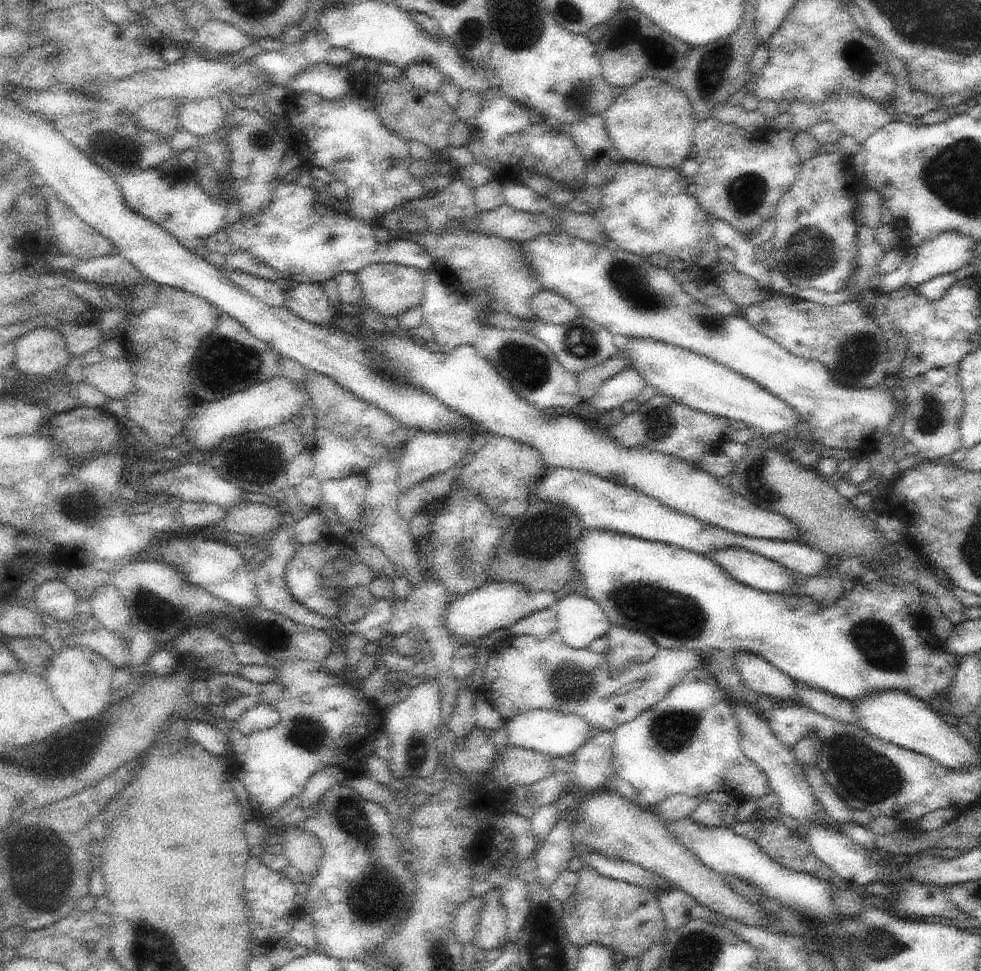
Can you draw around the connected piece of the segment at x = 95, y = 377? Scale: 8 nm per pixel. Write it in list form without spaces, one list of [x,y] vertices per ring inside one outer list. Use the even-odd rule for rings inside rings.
[[[104,356],[102,362],[83,368],[83,381],[111,400],[127,400],[137,386],[133,370],[132,362],[126,356],[116,359]]]

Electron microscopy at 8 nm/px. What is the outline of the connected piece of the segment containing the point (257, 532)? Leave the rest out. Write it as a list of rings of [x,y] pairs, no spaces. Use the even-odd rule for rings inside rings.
[[[242,502],[227,510],[224,528],[228,533],[254,538],[272,536],[281,528],[281,523],[282,516],[276,507]]]

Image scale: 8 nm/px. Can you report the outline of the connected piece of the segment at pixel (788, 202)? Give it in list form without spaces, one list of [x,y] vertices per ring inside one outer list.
[[[839,150],[818,154],[816,157],[802,162],[798,179],[792,187],[780,198],[773,215],[775,236],[773,244],[773,265],[794,285],[803,289],[819,289],[825,293],[839,292],[845,288],[848,278],[855,269],[857,252],[857,233],[860,222],[855,217],[855,211],[860,204],[857,196],[863,184],[855,181],[855,163],[852,157],[844,155]]]

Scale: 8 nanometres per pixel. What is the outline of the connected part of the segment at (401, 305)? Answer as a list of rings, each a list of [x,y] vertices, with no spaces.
[[[377,263],[366,266],[352,277],[359,282],[372,313],[398,317],[412,307],[422,306],[425,273],[422,270],[395,263]]]

